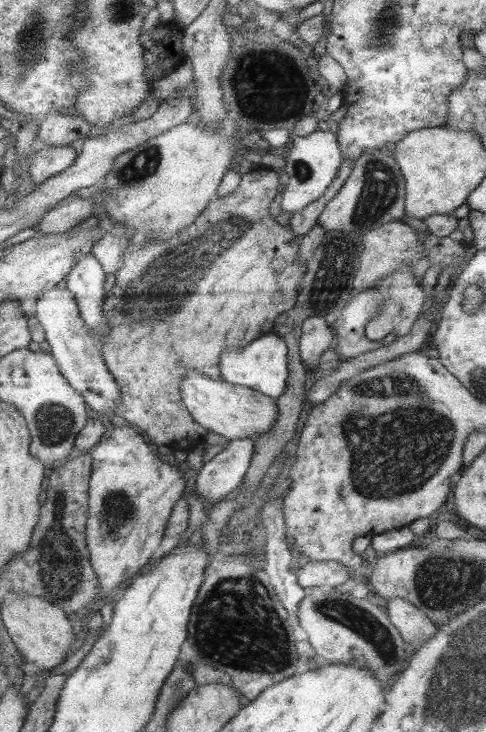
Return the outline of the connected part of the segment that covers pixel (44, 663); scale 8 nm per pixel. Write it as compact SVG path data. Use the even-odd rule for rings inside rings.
M13 590L4 597L2 604L3 625L25 662L32 662L41 671L48 671L66 661L76 638L69 618L60 607L39 596L26 596Z

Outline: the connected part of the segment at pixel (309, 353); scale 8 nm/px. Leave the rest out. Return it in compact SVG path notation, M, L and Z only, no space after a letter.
M307 318L301 326L299 353L301 361L312 369L318 369L322 353L330 348L333 328L322 318Z

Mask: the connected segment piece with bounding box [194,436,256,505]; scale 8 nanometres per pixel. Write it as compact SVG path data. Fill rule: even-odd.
M251 436L251 438L237 438L236 440L230 440L230 444L226 446L226 449L223 449L218 453L214 458L212 458L207 463L204 463L204 466L199 470L198 477L194 486L195 494L200 494L204 496L206 503L208 505L216 503L217 501L222 503L223 498L230 494L230 492L238 490L241 483L243 482L244 475L248 470L248 467L251 463L251 456L254 450L254 441L256 436Z

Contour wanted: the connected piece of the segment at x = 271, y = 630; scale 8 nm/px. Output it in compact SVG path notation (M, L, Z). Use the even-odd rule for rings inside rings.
M211 558L187 624L186 648L190 644L198 656L196 659L216 670L224 671L232 679L233 688L241 692L248 702L254 700L265 688L298 672L294 664L299 654L294 648L294 636L286 618L286 610L282 608L280 599L270 584L268 573L253 562L219 561Z

